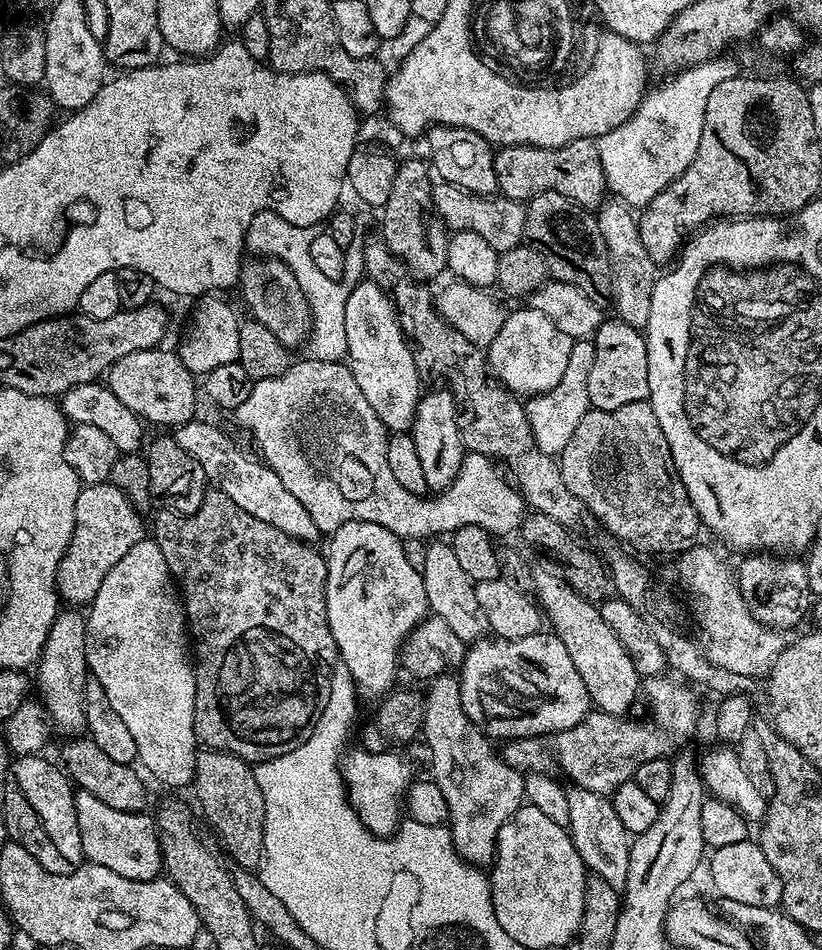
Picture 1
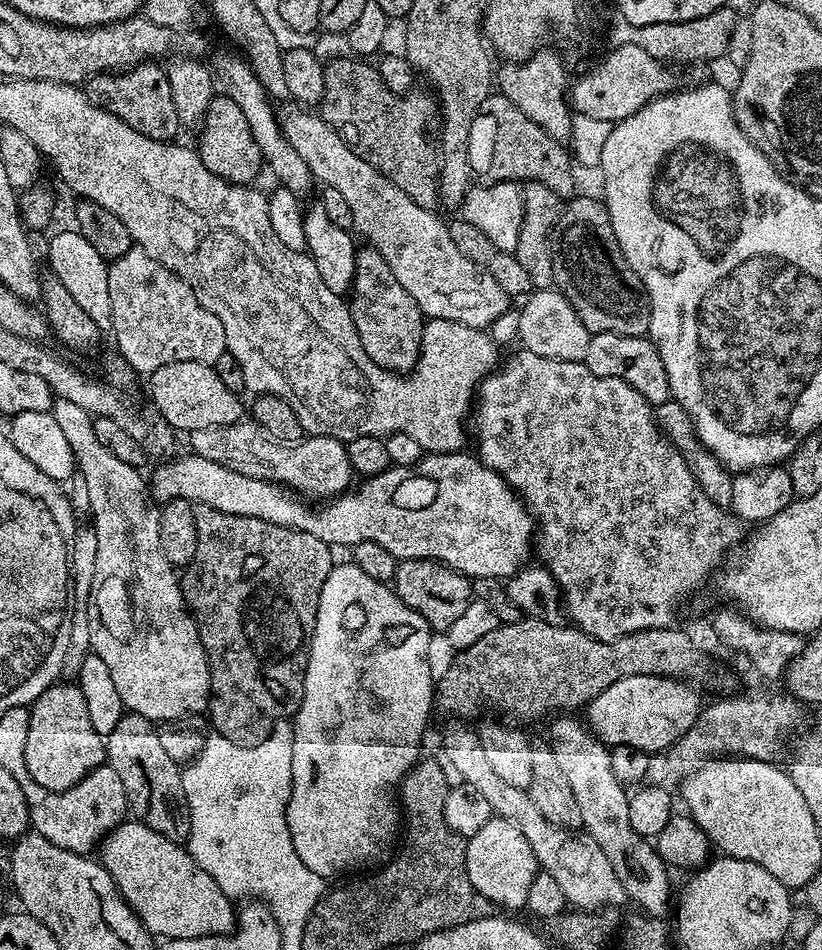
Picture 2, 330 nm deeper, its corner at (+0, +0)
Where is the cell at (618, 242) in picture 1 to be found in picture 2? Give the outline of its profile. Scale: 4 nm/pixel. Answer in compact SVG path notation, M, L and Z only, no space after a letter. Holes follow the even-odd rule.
M546 51L535 52L524 63L505 63L505 68L498 72L498 88L505 98L518 106L518 110L522 110L522 114L526 114L526 118L538 122L538 126L542 126L542 130L546 130L546 134L555 140L564 142L571 137L574 115L570 103L570 77L564 73L564 64L559 56L561 53Z

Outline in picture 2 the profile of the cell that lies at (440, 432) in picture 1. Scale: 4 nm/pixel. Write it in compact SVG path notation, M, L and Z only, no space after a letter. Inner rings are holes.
M371 246L357 251L355 274L354 295L350 300L352 325L366 354L387 372L411 372L420 361L420 343L426 323L418 302L406 294L402 282L398 282L390 270L389 263Z

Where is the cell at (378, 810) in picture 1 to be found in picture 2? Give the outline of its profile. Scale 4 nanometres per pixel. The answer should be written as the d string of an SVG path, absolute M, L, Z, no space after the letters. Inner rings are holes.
M337 563L326 578L318 602L318 618L312 635L312 649L308 655L302 702L292 720L294 758L292 759L292 797L288 803L288 829L294 842L294 850L298 850L298 858L302 858L302 862L310 866L314 874L331 878L331 876L340 876L351 868L364 868L367 864L376 863L379 865L393 851L397 843L398 833L402 828L402 809L398 803L398 789L404 783L408 772L421 759L420 739L424 736L424 727L427 726L428 715L432 712L432 700L434 704L434 676L432 680L432 664L428 661L428 655L432 652L432 636L434 637L434 629L426 622L426 618L422 618L422 614L406 607L396 597L395 587L370 578L356 564Z

